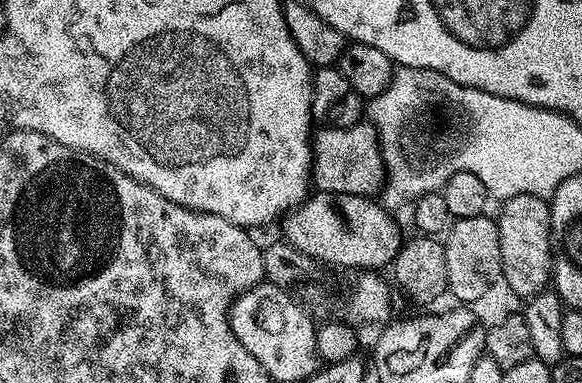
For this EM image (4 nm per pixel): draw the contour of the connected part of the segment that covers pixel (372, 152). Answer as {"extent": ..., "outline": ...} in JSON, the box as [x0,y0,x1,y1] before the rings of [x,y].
{"extent":[311,122,385,197],"outline":[[[358,122],[346,128],[325,126],[322,129],[311,140],[312,187],[318,192],[376,197],[385,187],[385,163],[381,157],[381,142],[377,138],[376,127],[368,122]]]}

